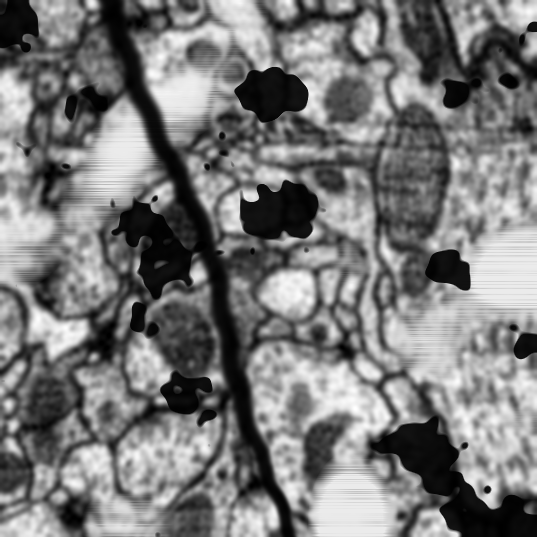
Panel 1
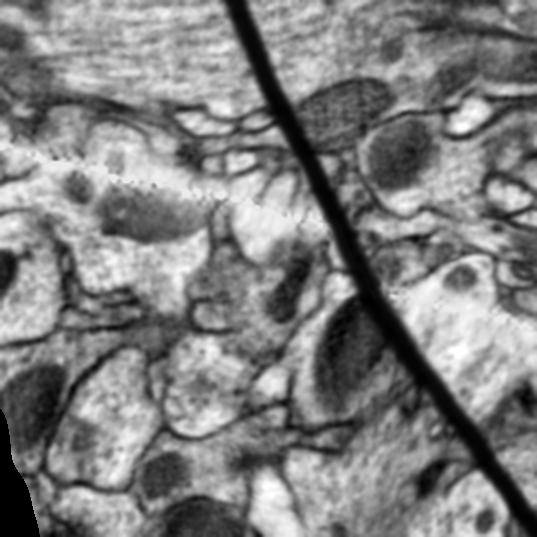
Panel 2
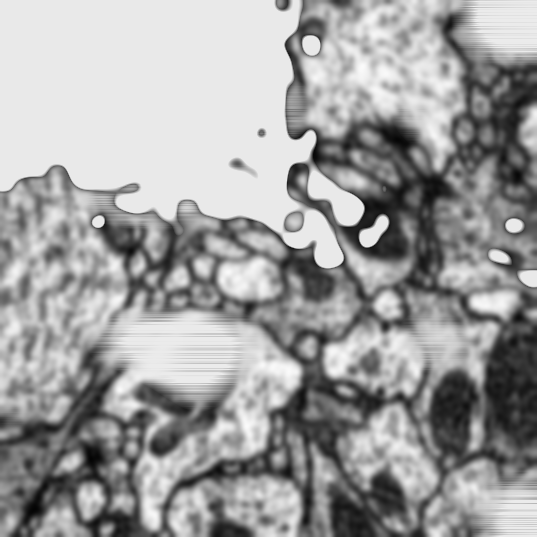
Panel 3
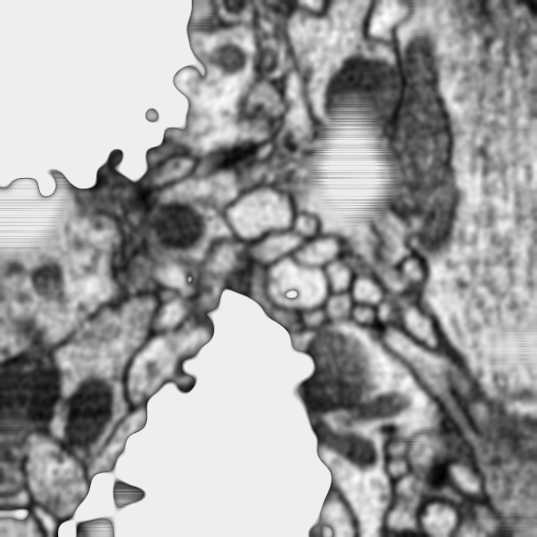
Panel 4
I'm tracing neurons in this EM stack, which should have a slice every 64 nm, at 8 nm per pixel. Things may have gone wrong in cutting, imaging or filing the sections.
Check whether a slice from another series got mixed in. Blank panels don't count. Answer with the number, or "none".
none

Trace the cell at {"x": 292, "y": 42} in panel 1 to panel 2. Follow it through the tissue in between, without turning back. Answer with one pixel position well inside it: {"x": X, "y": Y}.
{"x": 407, "y": 164}

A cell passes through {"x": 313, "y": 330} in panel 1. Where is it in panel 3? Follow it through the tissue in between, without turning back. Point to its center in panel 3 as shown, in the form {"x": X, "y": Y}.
{"x": 205, "y": 295}

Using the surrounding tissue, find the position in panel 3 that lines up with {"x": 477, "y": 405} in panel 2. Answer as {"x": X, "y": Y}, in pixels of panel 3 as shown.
{"x": 440, "y": 69}

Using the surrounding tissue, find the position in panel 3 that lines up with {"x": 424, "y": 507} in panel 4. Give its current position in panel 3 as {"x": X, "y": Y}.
{"x": 105, "y": 486}

